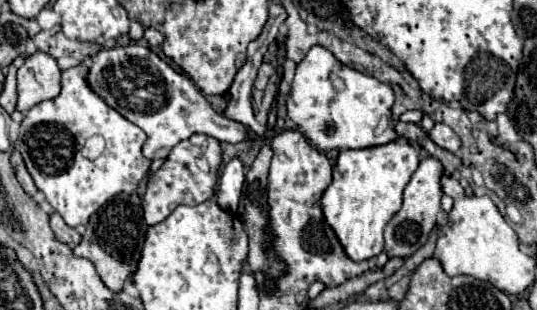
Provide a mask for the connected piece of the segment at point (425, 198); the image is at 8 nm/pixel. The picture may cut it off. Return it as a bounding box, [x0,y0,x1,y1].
[385,157,443,257]

